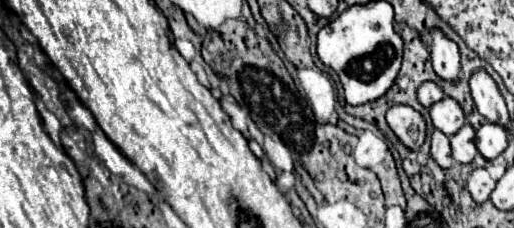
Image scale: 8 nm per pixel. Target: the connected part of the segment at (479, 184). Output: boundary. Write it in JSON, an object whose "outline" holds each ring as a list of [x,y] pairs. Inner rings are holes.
{"outline":[[[475,169],[467,181],[467,189],[473,197],[475,203],[485,203],[491,195],[491,191],[495,189],[495,181],[489,177],[487,169]]]}

